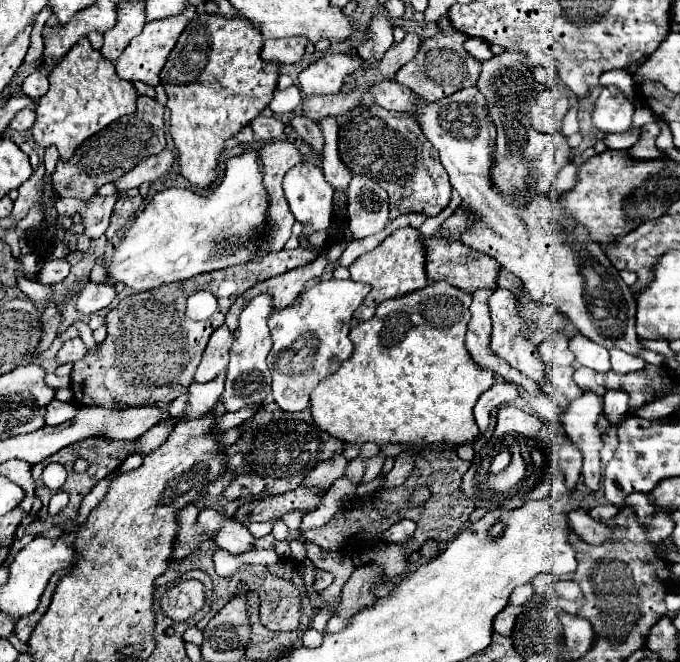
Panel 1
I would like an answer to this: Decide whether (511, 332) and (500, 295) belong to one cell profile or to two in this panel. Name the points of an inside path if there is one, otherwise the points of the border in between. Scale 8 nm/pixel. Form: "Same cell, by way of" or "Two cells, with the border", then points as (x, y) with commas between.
Same cell, by way of (499, 313)

